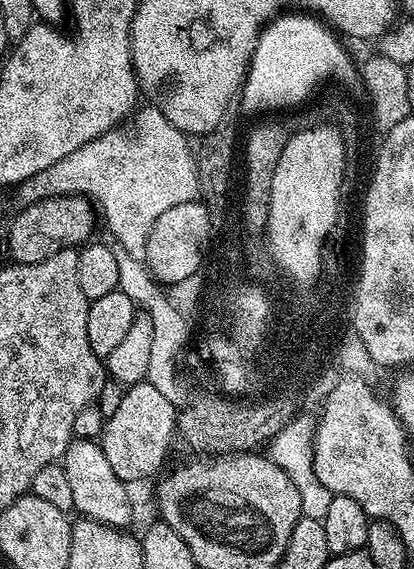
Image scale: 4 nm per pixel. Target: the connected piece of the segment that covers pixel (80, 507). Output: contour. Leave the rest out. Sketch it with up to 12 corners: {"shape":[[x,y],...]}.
{"shape":[[73,439],[62,463],[81,517],[127,529],[129,485],[96,440]]}

